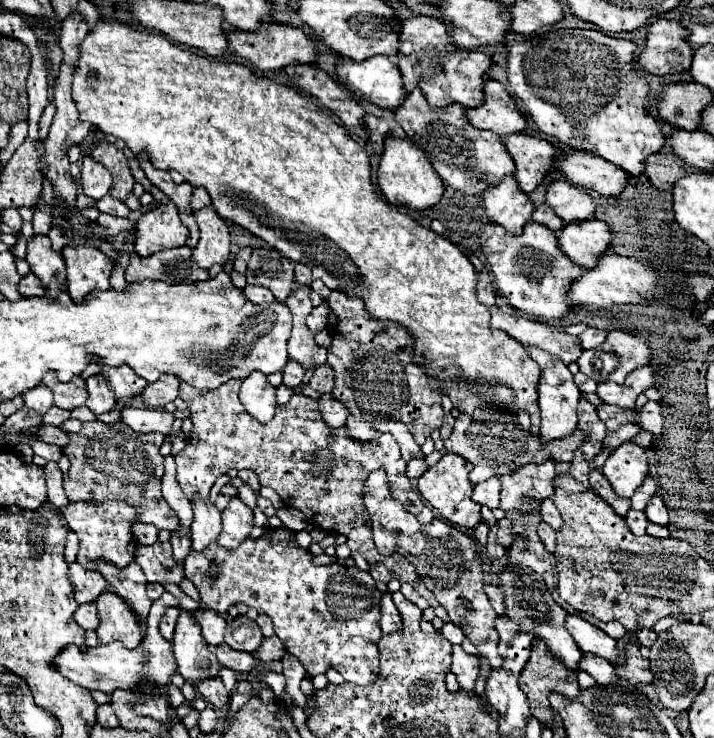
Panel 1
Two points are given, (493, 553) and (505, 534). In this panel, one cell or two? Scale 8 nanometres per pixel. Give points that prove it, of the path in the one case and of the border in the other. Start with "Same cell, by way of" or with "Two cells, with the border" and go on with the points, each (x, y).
Two cells, with the border (497, 524), (499, 527), (499, 531), (497, 534), (498, 543), (502, 544), (505, 548), (507, 548)

